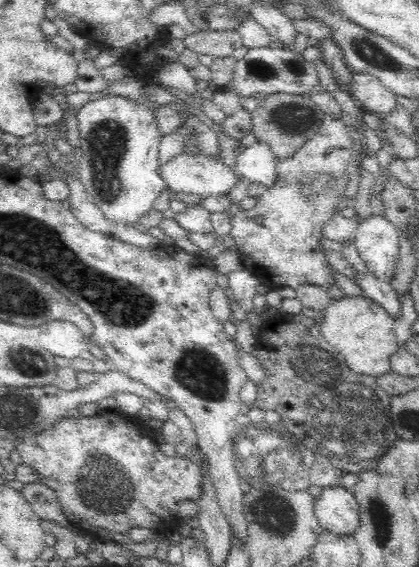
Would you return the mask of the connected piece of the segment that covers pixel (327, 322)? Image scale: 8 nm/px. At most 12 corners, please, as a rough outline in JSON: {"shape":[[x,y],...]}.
{"shape":[[331,298],[320,333],[351,371],[377,379],[398,349],[373,300]]}

